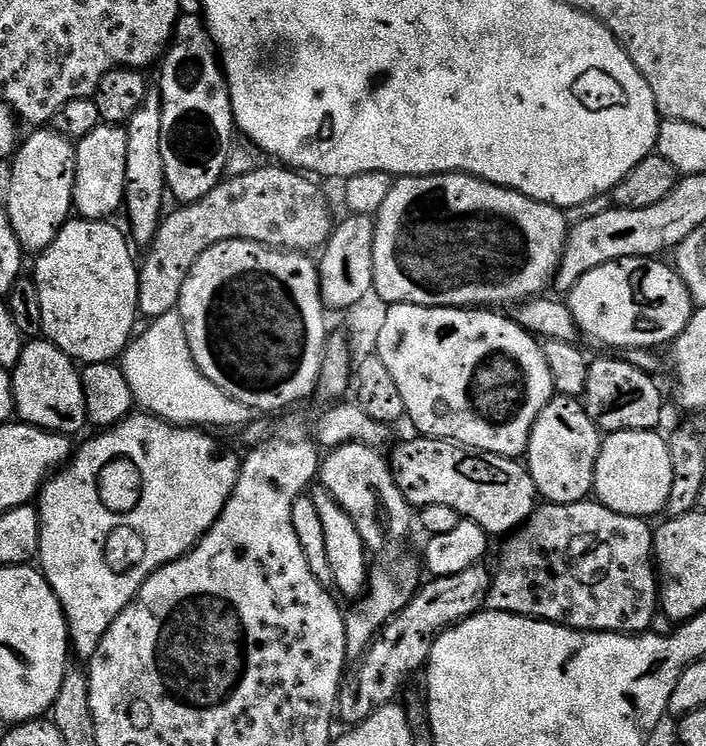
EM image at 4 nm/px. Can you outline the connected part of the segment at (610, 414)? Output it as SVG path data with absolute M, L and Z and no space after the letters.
M604 354L601 360L593 359L588 366L586 390L582 403L586 414L600 429L601 433L638 430L650 432L659 429L664 416L664 396L656 385L657 377L651 372L638 370L627 358L615 360L615 355Z

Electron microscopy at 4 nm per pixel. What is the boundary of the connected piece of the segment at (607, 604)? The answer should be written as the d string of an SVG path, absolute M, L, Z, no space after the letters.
M592 498L580 500L576 504L541 503L519 531L503 541L505 544L504 553L500 556L500 569L492 572L492 585L488 588L487 611L529 616L531 620L547 620L549 624L561 624L563 628L575 628L577 632L647 633L656 612L658 616L658 569L654 563L654 532L651 527L648 529L648 524L647 519L618 514Z

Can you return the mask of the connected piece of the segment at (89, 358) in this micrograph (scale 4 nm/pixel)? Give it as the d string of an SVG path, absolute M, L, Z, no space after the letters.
M72 218L62 226L58 238L54 238L54 242L50 242L48 249L39 253L37 259L40 261L36 264L34 279L38 286L38 298L42 302L43 335L81 365L115 361L137 331L140 270L137 257L136 260L132 257L133 245L129 237L121 232L107 219Z

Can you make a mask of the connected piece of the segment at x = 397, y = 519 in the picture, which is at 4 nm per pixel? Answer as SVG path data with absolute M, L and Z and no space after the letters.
M341 444L323 457L318 477L319 483L336 499L338 506L354 518L354 526L358 526L358 534L362 534L364 547L372 554L384 552L391 544L406 539L412 524L414 528L414 509L402 494L391 463L380 455L368 444Z

